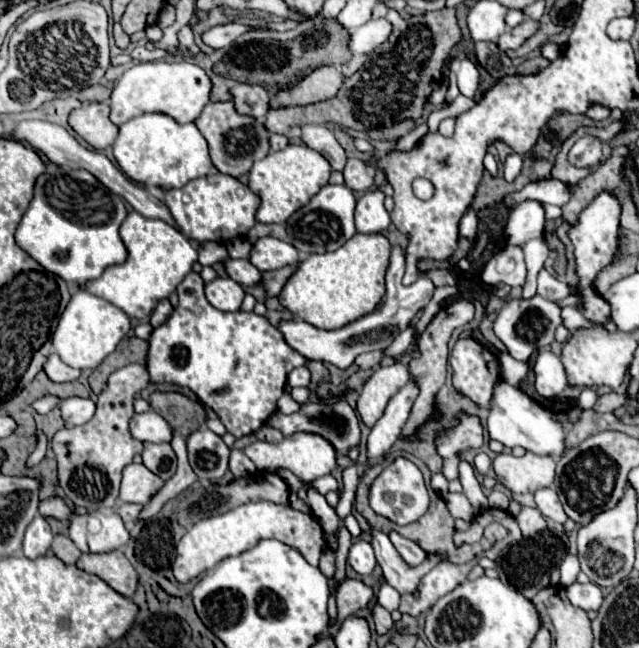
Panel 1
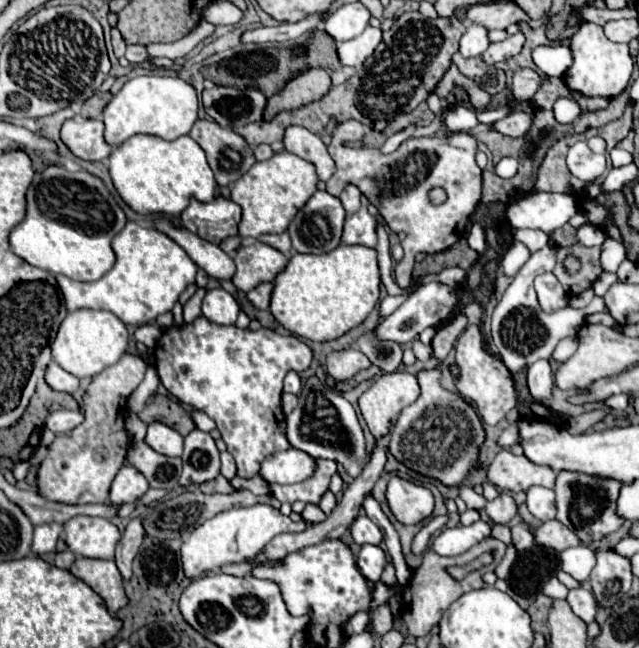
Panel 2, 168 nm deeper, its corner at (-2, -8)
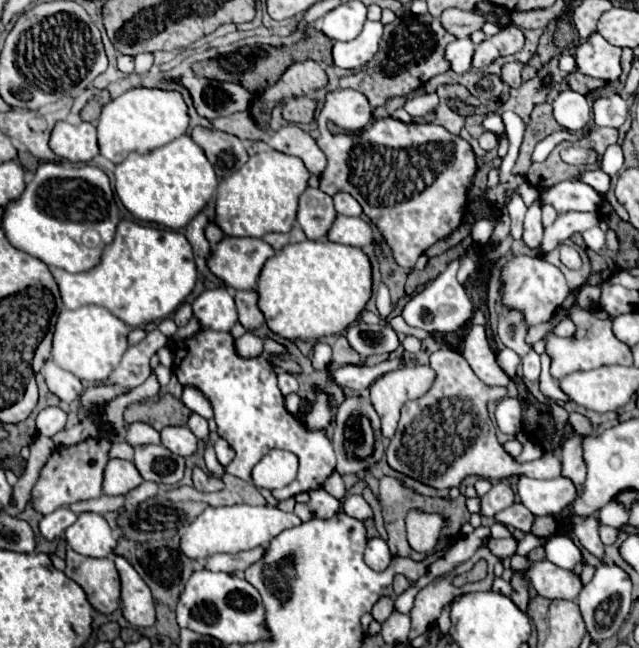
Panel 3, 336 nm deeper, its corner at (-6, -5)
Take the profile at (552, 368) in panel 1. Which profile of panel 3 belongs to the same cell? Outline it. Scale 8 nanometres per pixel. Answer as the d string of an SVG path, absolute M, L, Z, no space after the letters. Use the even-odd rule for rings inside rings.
M529 350L529 352L521 358L521 366L523 366L523 378L525 378L525 380L539 380L539 372L541 372L539 354L535 354L533 350Z

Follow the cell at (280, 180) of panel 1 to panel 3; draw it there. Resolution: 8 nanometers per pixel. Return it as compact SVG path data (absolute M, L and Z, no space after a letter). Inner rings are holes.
M263 150L251 156L235 174L223 178L215 194L215 224L227 236L255 236L289 232L297 214L297 198L307 188L309 170L295 156Z

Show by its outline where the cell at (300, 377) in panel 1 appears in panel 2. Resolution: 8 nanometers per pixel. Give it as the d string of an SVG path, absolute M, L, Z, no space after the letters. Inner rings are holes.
M291 371L291 373L285 377L283 391L285 391L285 393L295 393L295 395L299 395L299 393L301 393L301 379L299 379L299 375L297 375L297 373L293 373L293 371Z

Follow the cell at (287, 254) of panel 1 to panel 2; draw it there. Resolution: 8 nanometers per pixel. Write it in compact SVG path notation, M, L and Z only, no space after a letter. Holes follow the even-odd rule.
M261 241L239 247L235 251L237 273L233 277L233 283L241 291L251 291L263 281L275 281L275 277L287 267L287 261L287 255Z

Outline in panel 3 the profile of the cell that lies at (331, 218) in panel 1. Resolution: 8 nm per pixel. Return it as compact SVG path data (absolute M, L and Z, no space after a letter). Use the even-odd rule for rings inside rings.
M307 188L299 196L297 222L309 240L323 240L335 220L333 198L319 188Z

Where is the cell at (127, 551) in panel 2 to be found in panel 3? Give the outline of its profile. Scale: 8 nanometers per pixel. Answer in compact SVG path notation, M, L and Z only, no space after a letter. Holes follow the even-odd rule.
M121 556L115 558L121 576L121 606L125 620L135 628L149 628L155 624L155 608L149 586L141 580L135 568Z

